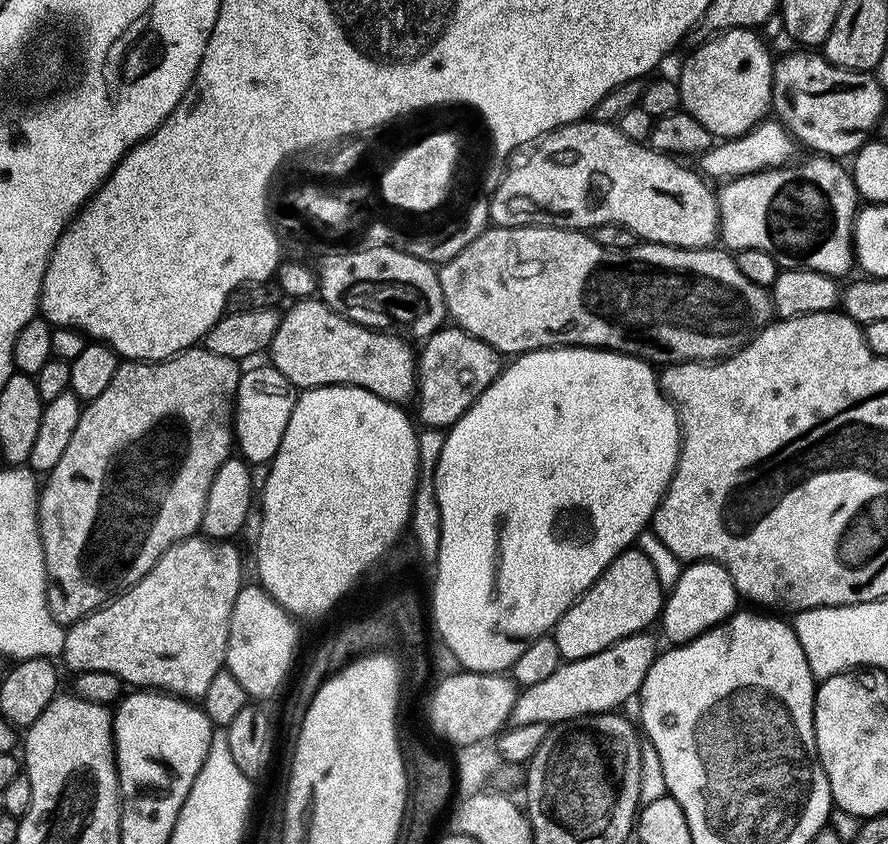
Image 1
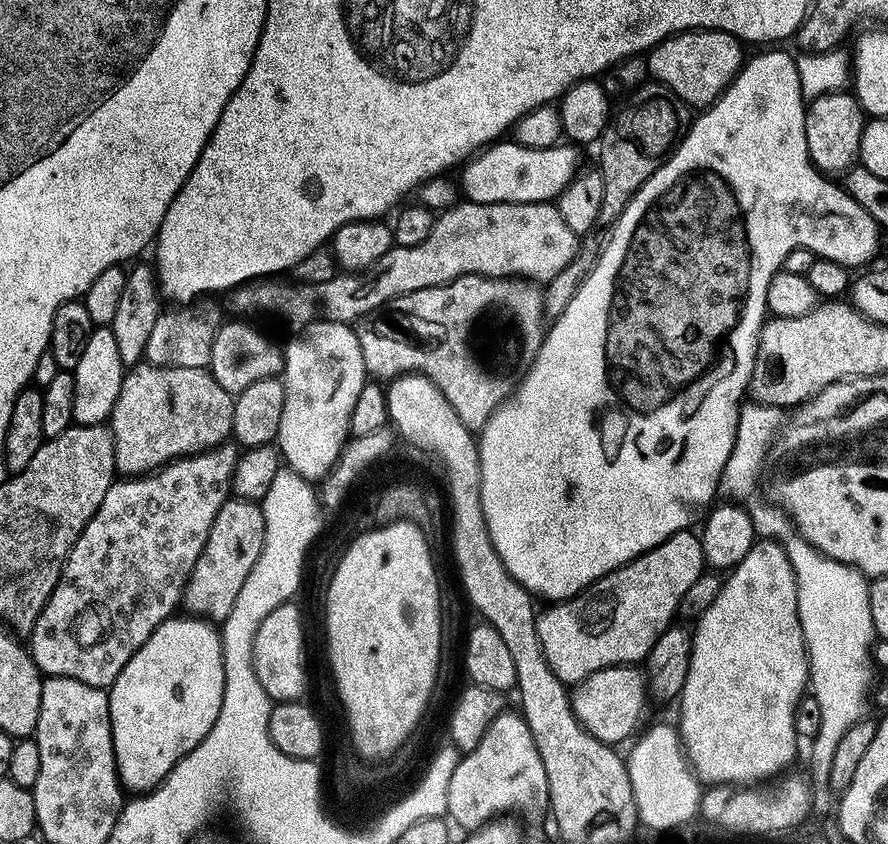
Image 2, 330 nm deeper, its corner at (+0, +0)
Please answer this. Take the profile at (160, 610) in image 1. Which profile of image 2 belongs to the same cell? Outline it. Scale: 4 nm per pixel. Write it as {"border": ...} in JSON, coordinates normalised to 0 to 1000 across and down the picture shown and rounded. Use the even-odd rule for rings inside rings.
{"border":[[[259,590],[252,596],[241,614],[241,623],[236,623],[232,647],[227,647],[227,656],[223,656],[223,666],[218,666],[218,675],[207,697],[205,716],[216,724],[213,726],[217,731],[235,737],[251,737],[257,731],[277,684],[286,675],[286,666],[291,666],[291,656],[295,656],[298,633],[297,604],[289,594]]]}

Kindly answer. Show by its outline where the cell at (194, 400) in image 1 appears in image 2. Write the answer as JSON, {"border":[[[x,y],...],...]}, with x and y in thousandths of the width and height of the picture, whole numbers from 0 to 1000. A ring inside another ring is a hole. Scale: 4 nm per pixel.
{"border":[[[166,429],[145,435],[140,442],[137,462],[133,467],[133,476],[128,476],[124,494],[132,560],[140,566],[161,564],[204,540],[235,536],[253,525],[261,517],[265,480],[264,470],[245,457],[234,436],[193,436]]]}

